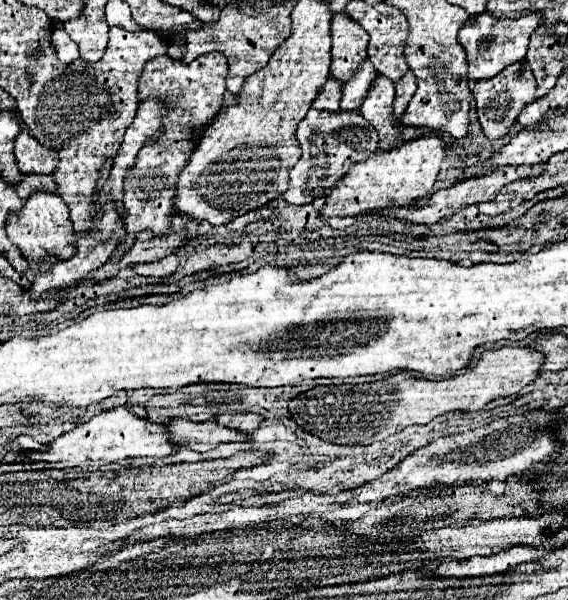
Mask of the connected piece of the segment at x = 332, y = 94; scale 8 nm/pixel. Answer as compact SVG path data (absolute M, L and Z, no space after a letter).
M329 77L317 99L313 101L315 109L327 109L327 111L339 111L339 101L341 101L341 83Z

